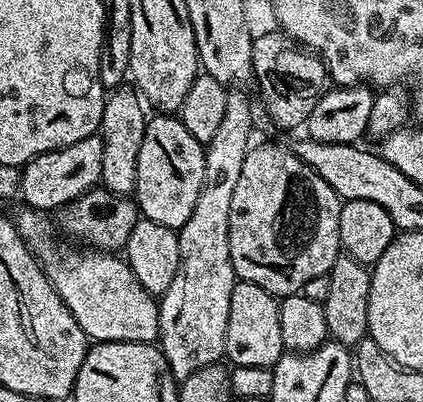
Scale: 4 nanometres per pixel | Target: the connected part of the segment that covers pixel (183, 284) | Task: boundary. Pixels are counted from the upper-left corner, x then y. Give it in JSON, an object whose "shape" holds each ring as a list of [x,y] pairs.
{"shape":[[[244,90],[229,91],[226,98],[226,114],[222,114],[222,123],[218,126],[217,133],[214,134],[214,138],[210,138],[210,142],[204,149],[204,181],[202,182],[202,190],[198,194],[198,202],[194,202],[194,214],[190,214],[190,218],[186,218],[186,222],[178,230],[178,274],[174,274],[174,282],[170,282],[170,290],[166,290],[164,295],[159,297],[158,300],[160,306],[158,347],[163,352],[168,368],[177,382],[190,378],[190,374],[194,374],[194,370],[202,370],[202,366],[219,364],[225,359],[226,322],[230,322],[230,294],[234,294],[234,286],[238,283],[236,271],[230,262],[230,242],[228,241],[230,238],[230,201],[234,199],[234,186],[238,186],[238,174],[242,174],[242,162],[246,158],[250,145],[253,143],[253,140],[251,140],[252,104],[248,101],[248,96],[244,93]]]}

